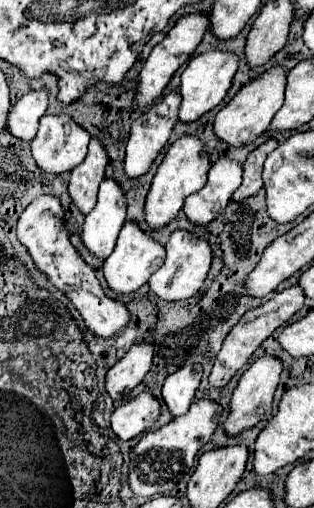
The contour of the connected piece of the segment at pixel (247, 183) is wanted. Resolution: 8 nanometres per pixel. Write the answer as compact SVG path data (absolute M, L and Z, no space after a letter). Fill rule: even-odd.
M268 138L262 146L258 146L256 150L252 150L248 154L248 160L244 162L244 180L242 180L242 186L234 192L232 200L244 200L248 196L254 196L260 188L262 188L262 166L264 166L264 160L266 156L278 146L278 140L276 138Z

